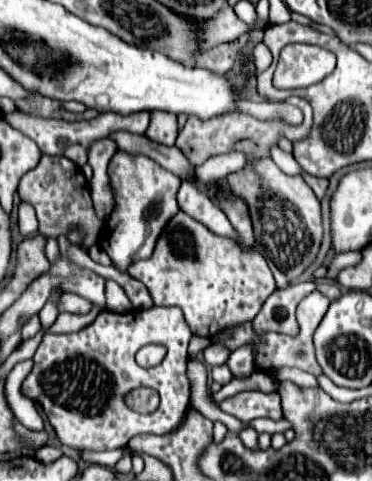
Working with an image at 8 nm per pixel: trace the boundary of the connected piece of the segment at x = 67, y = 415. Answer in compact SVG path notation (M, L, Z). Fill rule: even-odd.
M152 307L152 309L134 309L132 313L112 313L100 311L98 317L78 333L70 335L44 335L38 351L34 355L34 367L22 383L22 395L42 405L50 425L56 429L58 439L72 449L86 451L108 451L124 447L134 435L154 433L164 435L176 429L188 407L188 379L186 379L186 361L188 361L188 341L192 337L190 327L186 325L182 313L178 313L178 377L174 377L174 311L178 307ZM148 343L158 343L168 349L164 361L158 367L144 369L138 367L134 355ZM136 387L152 387L160 393L160 407L150 415L140 415L124 405L124 395Z

